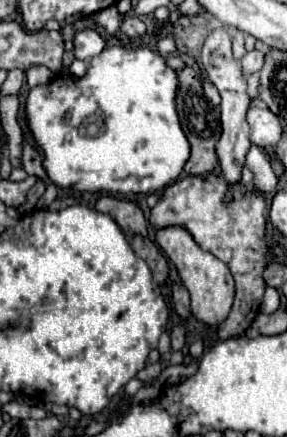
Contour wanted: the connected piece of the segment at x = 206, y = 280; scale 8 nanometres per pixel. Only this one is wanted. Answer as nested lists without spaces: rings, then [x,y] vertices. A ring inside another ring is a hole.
[[[183,227],[159,229],[157,243],[165,251],[165,255],[173,261],[183,285],[187,285],[187,291],[191,293],[191,311],[195,319],[207,327],[213,327],[213,329],[219,327],[219,323],[227,319],[233,305],[233,295],[235,295],[235,281],[229,267],[217,257],[213,257],[211,253],[203,251]]]

